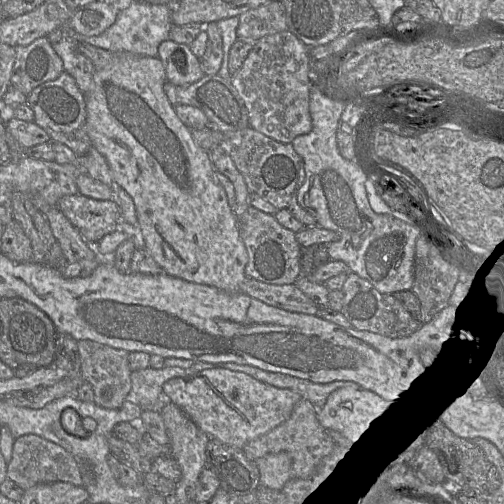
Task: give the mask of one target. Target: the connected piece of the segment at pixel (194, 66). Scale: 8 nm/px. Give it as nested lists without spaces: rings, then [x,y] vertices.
[[[163,41],[158,48],[158,58],[164,65],[167,81],[174,85],[187,86],[205,76],[200,59],[188,45]]]

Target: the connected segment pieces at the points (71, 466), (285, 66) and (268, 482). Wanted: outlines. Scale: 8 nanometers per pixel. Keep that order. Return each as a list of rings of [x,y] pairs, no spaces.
[[[27,434],[14,442],[12,459],[8,464],[7,478],[23,490],[37,484],[68,482],[78,487],[85,487],[82,476],[82,464],[63,447],[35,434]]]
[[[286,30],[259,39],[249,52],[231,83],[248,111],[250,127],[281,143],[292,143],[299,135],[312,130],[309,96],[312,81],[312,60],[309,49],[293,33]]]
[[[287,452],[267,454],[258,460],[256,465],[260,473],[260,485],[282,490],[291,479],[292,458]]]

